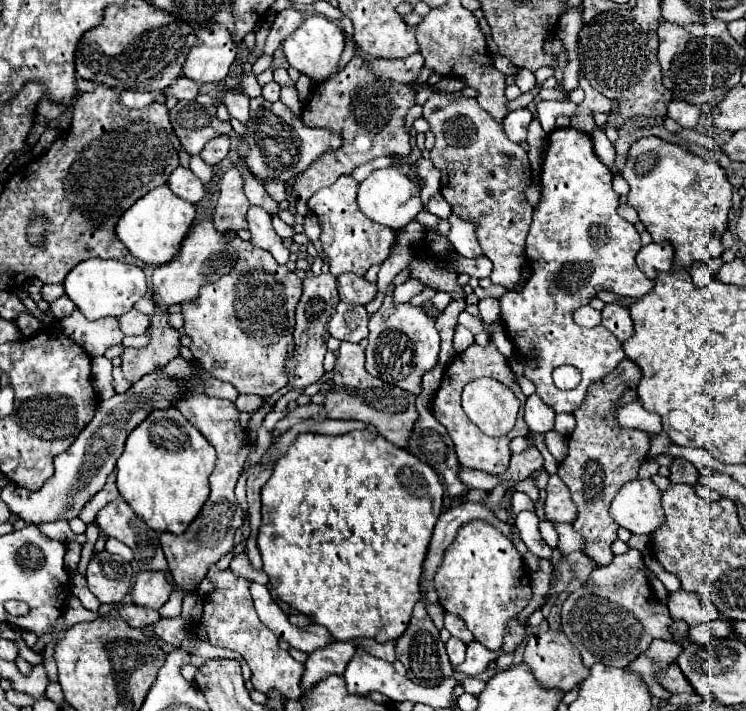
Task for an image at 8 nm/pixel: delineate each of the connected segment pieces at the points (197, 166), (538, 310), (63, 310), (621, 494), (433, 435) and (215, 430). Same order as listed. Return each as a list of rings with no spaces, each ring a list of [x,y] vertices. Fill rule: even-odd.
[[[192,157],[192,159],[190,159],[190,171],[192,171],[204,185],[208,185],[208,183],[212,181],[214,167],[208,165],[202,157]]]
[[[572,127],[554,129],[548,137],[548,153],[542,163],[540,185],[542,185],[542,197],[538,207],[534,209],[532,227],[526,239],[526,261],[530,267],[530,277],[524,281],[522,291],[506,291],[500,297],[500,311],[502,311],[502,323],[510,339],[516,351],[524,359],[524,377],[536,385],[536,395],[556,413],[574,413],[584,403],[588,387],[602,381],[626,357],[622,345],[614,335],[610,335],[606,327],[596,327],[596,329],[580,327],[572,319],[574,311],[582,305],[588,305],[590,299],[596,297],[596,293],[602,289],[640,299],[654,287],[654,281],[650,281],[636,267],[634,257],[642,247],[640,235],[632,223],[624,221],[618,215],[616,209],[620,197],[612,189],[612,173],[596,157],[590,135],[580,133]],[[530,361],[536,361],[536,367],[530,367],[528,365]],[[560,365],[572,365],[582,373],[582,381],[570,391],[558,389],[552,381],[552,371]]]
[[[62,295],[60,299],[56,299],[56,301],[50,303],[50,313],[52,313],[58,321],[64,319],[64,317],[68,317],[74,309],[76,309],[74,303],[70,303],[70,299],[68,299],[66,295]]]
[[[652,479],[624,483],[610,503],[610,517],[632,533],[652,533],[662,523],[660,489]]]
[[[438,365],[438,367],[434,367],[434,371],[428,371],[428,373],[422,377],[422,379],[424,379],[424,383],[422,383],[422,393],[416,397],[418,421],[414,423],[412,435],[410,435],[410,439],[408,439],[408,451],[410,451],[414,457],[418,457],[422,463],[430,465],[430,467],[442,477],[442,481],[444,481],[444,485],[446,485],[446,491],[448,491],[452,497],[460,497],[460,495],[464,495],[464,491],[468,491],[468,489],[466,489],[466,485],[462,485],[462,481],[460,481],[458,475],[456,475],[456,471],[458,471],[458,459],[456,459],[456,453],[454,453],[454,443],[452,443],[452,439],[450,439],[446,427],[440,425],[440,421],[434,417],[434,411],[432,411],[432,397],[436,395],[436,391],[438,391],[438,387],[440,387],[440,383],[442,383],[442,375],[444,375],[444,371],[442,371],[442,367]]]
[[[190,395],[190,399],[182,399],[182,403],[178,403],[178,409],[208,439],[208,443],[216,449],[218,455],[216,467],[210,475],[210,495],[198,517],[188,525],[188,529],[182,535],[162,533],[160,537],[160,545],[170,565],[174,581],[184,591],[194,591],[198,583],[206,577],[210,565],[214,565],[234,547],[234,531],[238,525],[242,525],[242,509],[236,501],[234,487],[240,477],[246,455],[250,451],[250,443],[246,431],[238,427],[238,415],[240,415],[238,409],[234,407],[234,403],[226,399],[216,399],[208,395]]]

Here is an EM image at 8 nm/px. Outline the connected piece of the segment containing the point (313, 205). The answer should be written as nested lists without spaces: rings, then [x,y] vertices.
[[[344,175],[330,187],[318,189],[308,201],[308,207],[316,213],[322,227],[320,243],[322,251],[330,261],[332,275],[342,275],[342,273],[364,275],[374,263],[382,263],[390,255],[390,249],[394,245],[394,231],[390,227],[378,225],[370,221],[366,215],[362,215],[362,211],[358,211],[356,191],[358,183],[352,177]]]

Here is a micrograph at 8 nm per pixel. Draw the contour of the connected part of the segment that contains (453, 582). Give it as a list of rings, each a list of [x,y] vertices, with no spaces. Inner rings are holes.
[[[474,521],[466,523],[462,529],[458,529],[458,535],[454,543],[446,549],[440,567],[434,573],[434,589],[438,593],[438,601],[444,607],[444,611],[454,613],[466,621],[466,627],[472,631],[474,639],[480,641],[490,651],[500,651],[504,645],[504,637],[508,631],[510,619],[514,619],[530,601],[530,575],[524,567],[524,561],[510,539],[500,535],[498,529],[490,527],[488,523]]]

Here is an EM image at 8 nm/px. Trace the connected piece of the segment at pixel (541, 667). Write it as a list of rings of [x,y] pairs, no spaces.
[[[546,631],[536,633],[528,637],[524,647],[524,663],[532,671],[534,679],[544,689],[558,689],[558,691],[570,691],[574,685],[578,685],[582,679],[586,679],[588,669],[582,667],[582,659],[578,659],[578,651],[570,647],[570,641],[560,631]]]

